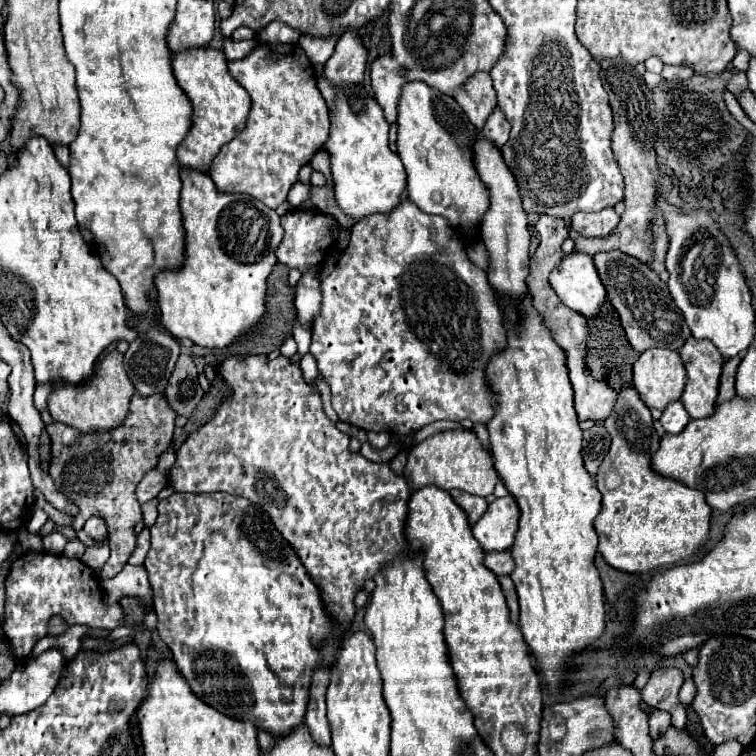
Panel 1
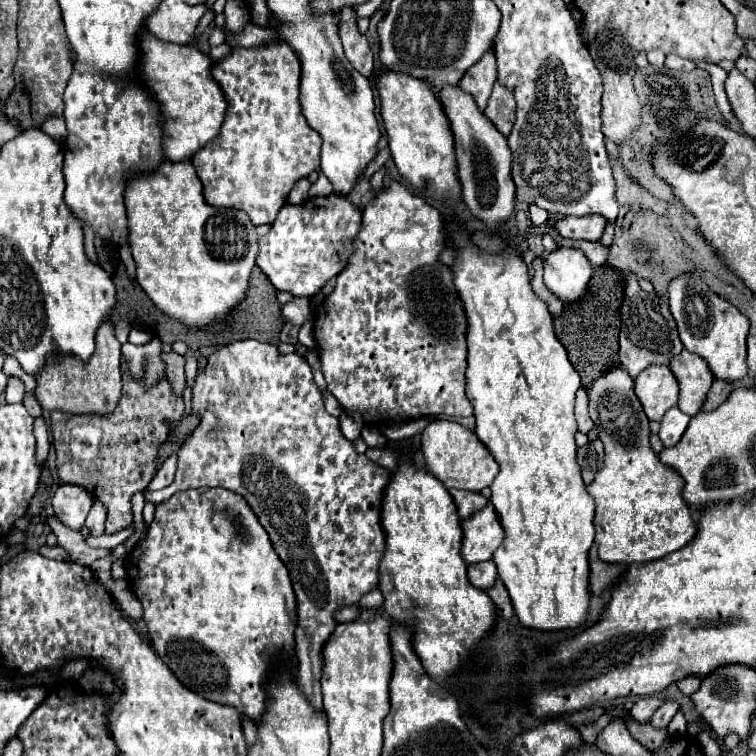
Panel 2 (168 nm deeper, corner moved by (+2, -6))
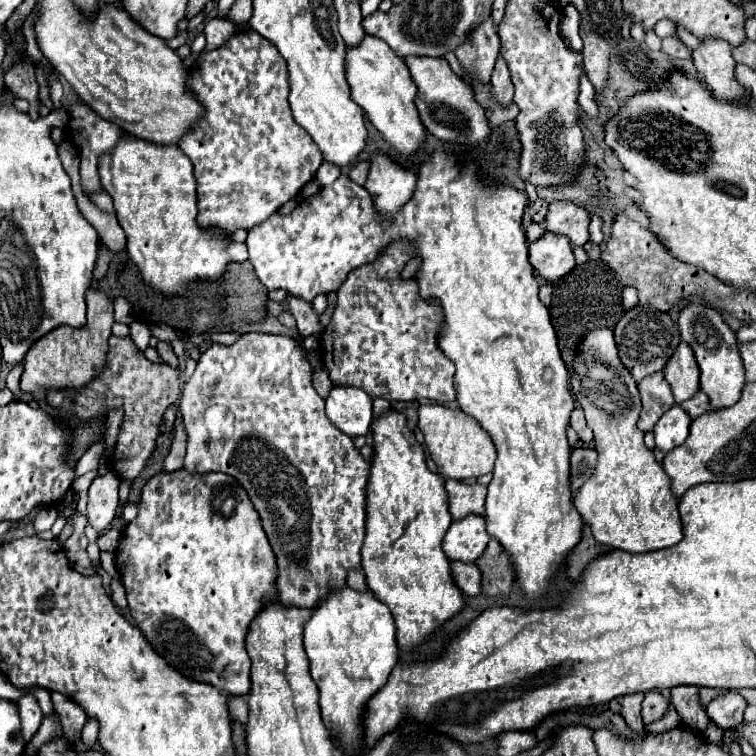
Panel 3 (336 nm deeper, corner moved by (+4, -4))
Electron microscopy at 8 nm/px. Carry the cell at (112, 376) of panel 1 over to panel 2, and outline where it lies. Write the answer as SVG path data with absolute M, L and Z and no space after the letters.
M111 320L99 326L95 336L95 352L87 362L81 358L51 354L51 358L47 358L47 366L43 366L35 378L37 388L33 394L49 412L65 410L71 414L111 414L121 396L121 344L115 338Z

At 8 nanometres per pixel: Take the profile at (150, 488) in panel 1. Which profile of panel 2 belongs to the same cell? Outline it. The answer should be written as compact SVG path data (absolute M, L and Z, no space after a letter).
M171 454L165 462L163 462L163 466L159 468L159 472L153 476L153 480L149 482L149 490L161 490L161 488L165 488L171 480L173 480L173 476L175 476L175 470L177 470L177 454Z

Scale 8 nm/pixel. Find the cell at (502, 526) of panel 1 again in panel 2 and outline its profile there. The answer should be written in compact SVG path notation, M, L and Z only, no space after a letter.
M491 504L475 512L471 518L467 518L467 522L461 522L461 530L461 556L467 564L489 560L497 546L503 542L503 528Z

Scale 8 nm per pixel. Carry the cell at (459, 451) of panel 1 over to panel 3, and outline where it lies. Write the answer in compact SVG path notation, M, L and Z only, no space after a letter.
M441 404L419 406L419 430L425 436L425 446L443 478L465 480L489 474L495 464L495 446L487 432L461 410L451 410Z

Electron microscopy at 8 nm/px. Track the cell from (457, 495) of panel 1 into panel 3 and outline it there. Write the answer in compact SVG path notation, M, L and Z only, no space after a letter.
M447 480L445 482L445 490L449 494L449 512L451 512L453 520L461 520L467 514L485 516L487 486Z

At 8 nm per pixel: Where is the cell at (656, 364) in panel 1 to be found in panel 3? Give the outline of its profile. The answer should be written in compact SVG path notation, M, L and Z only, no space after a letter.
M663 372L645 376L639 384L639 394L641 394L641 402L643 402L643 412L639 416L639 428L643 432L647 432L647 430L653 430L657 420L669 408L675 406L675 400L673 400L671 386L667 384Z

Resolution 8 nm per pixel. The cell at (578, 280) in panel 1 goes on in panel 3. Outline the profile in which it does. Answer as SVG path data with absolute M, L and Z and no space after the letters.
M551 232L529 244L529 260L545 282L557 282L577 266L569 238Z

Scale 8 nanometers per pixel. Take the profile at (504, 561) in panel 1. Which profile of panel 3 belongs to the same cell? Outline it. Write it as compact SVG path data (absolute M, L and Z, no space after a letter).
M453 562L453 578L457 580L459 588L465 596L479 596L481 594L481 570L477 564L465 564L465 562Z

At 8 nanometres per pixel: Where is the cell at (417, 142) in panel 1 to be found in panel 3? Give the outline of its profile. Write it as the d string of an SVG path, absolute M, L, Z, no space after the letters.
M365 36L361 46L347 48L347 82L351 84L353 100L365 110L373 126L401 156L413 156L427 138L427 128L421 122L415 106L417 86L403 58L399 58L383 40Z

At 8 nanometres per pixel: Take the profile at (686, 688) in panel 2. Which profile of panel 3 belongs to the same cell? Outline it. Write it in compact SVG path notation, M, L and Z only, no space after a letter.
M675 686L671 690L671 698L683 724L693 732L703 734L709 724L709 716L697 700L697 686Z

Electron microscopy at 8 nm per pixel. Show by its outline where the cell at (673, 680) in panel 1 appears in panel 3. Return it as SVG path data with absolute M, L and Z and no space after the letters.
M639 692L639 694L627 694L627 696L623 696L621 704L623 704L621 714L623 714L625 722L627 722L633 730L641 730L641 728L643 728L643 720L641 720L643 694L641 694L641 692Z

